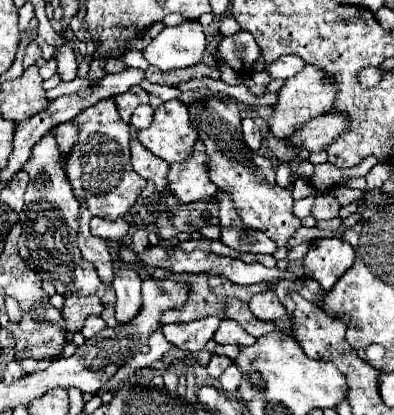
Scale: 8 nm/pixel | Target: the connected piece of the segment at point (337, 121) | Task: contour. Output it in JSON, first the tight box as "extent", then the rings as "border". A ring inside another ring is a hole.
{"extent":[290,112,350,152],"border":[[[328,112],[322,116],[316,116],[306,124],[306,128],[300,128],[294,136],[290,136],[294,146],[304,146],[310,152],[326,150],[346,128],[350,126],[350,114],[348,112]]]}

